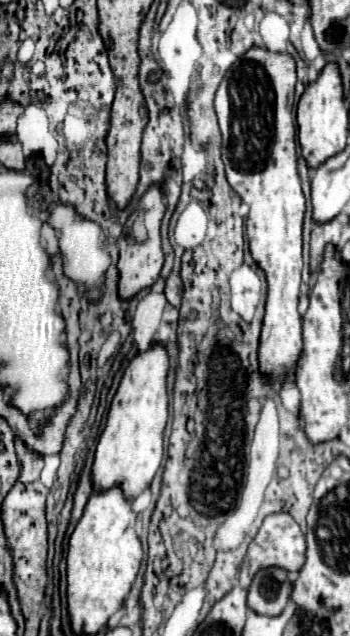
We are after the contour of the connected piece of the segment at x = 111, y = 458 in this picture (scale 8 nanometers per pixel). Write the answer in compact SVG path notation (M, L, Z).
M151 346L147 352L137 354L129 362L97 442L95 460L91 466L91 484L95 492L105 492L105 488L121 484L121 492L125 492L129 500L135 500L145 488L149 488L163 460L163 430L169 408L165 388L167 370L169 358L161 346Z

